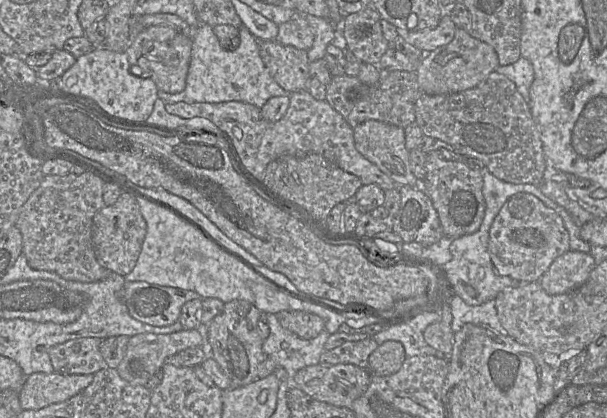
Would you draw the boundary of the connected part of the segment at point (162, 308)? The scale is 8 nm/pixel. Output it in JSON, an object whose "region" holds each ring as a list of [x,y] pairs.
{"region":[[[125,281],[119,299],[129,314],[143,323],[162,327],[180,319],[182,306],[201,296],[191,290],[158,286],[144,281]]]}

